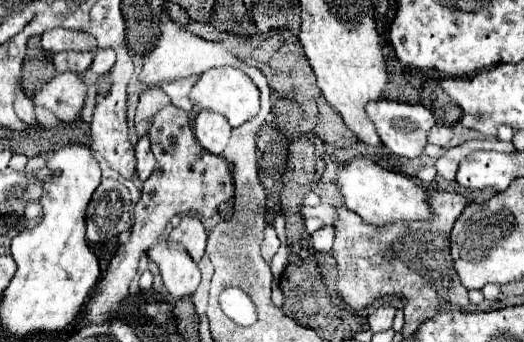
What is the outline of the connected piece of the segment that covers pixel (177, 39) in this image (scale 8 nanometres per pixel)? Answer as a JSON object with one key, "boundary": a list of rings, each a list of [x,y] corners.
{"boundary":[[[170,17],[162,19],[160,23],[160,35],[154,45],[154,49],[146,55],[142,73],[140,73],[140,89],[160,85],[162,81],[174,81],[188,75],[200,75],[210,69],[210,65],[222,65],[222,47],[214,41],[200,39],[198,35],[192,35],[186,29],[178,29],[178,23],[174,23]]]}

